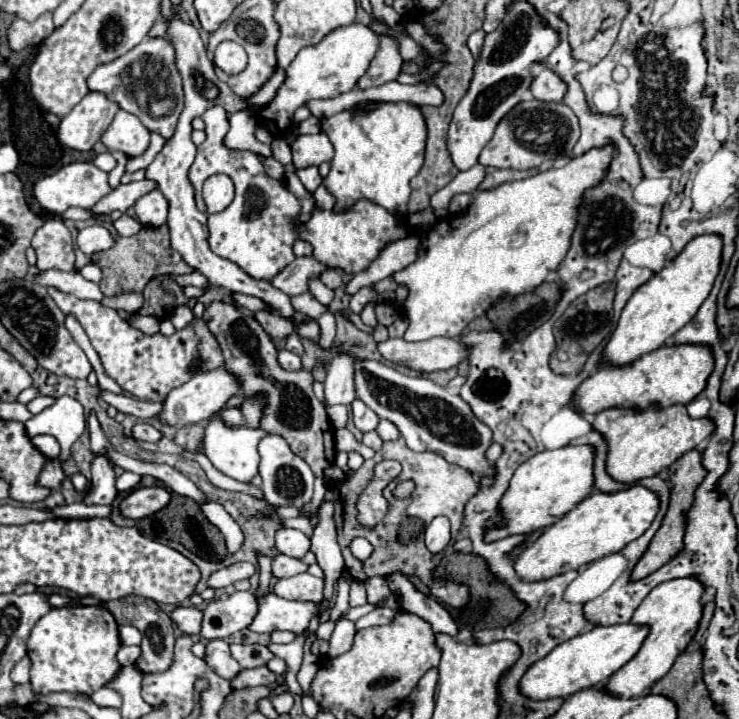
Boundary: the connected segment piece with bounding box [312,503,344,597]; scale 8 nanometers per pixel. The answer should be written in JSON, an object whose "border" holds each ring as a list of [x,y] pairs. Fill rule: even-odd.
{"border":[[[322,503],[320,523],[312,535],[312,551],[318,557],[318,565],[326,573],[326,587],[324,587],[326,597],[332,597],[332,587],[338,575],[344,571],[344,559],[336,541],[336,527],[332,521],[332,513],[334,513],[332,503]]]}

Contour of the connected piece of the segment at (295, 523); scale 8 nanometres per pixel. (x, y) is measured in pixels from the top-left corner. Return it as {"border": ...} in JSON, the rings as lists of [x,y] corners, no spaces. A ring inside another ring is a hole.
{"border":[[[306,516],[298,518],[282,518],[281,524],[285,528],[298,529],[308,536],[311,536],[313,533],[313,527],[310,523],[310,520]]]}

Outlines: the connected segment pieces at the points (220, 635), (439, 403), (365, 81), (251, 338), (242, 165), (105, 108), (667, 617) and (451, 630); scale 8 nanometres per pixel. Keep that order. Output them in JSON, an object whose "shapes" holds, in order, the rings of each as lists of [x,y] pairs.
{"shapes":[[[[250,591],[232,593],[226,599],[216,599],[206,605],[202,611],[202,629],[200,637],[212,641],[212,639],[226,639],[232,633],[246,629],[252,619],[258,613],[256,595]]],[[[354,357],[354,387],[358,399],[372,407],[380,419],[388,419],[398,427],[412,451],[438,453],[454,465],[476,471],[484,487],[492,483],[494,465],[484,457],[484,451],[492,443],[492,431],[474,417],[460,395],[450,393],[426,377],[408,377],[394,367],[358,357]]],[[[372,21],[370,29],[374,33],[380,33],[380,49],[376,51],[376,57],[370,61],[370,67],[366,69],[364,77],[360,77],[358,89],[368,89],[368,87],[376,87],[376,85],[394,81],[398,77],[400,65],[402,65],[402,57],[398,53],[398,43],[392,37],[384,35],[384,31],[388,27],[380,21]]],[[[226,301],[212,303],[204,311],[202,319],[206,321],[210,333],[216,337],[224,357],[224,367],[236,377],[240,391],[250,399],[254,399],[256,395],[266,397],[260,427],[268,433],[276,433],[284,437],[292,453],[302,457],[310,465],[316,477],[322,477],[324,469],[334,465],[334,429],[332,423],[328,421],[322,401],[318,401],[312,391],[312,383],[314,383],[312,373],[306,369],[284,371],[278,365],[276,347],[272,339],[256,323],[254,315],[238,313],[236,305],[232,303]]],[[[210,107],[202,115],[206,123],[206,141],[198,145],[196,161],[190,167],[188,179],[194,187],[194,201],[200,211],[206,211],[202,199],[202,183],[216,173],[224,173],[234,181],[236,197],[228,209],[216,215],[208,215],[208,245],[210,249],[240,265],[250,277],[272,281],[280,269],[290,265],[296,255],[292,245],[296,241],[296,217],[300,213],[300,201],[292,195],[280,181],[266,175],[260,159],[252,151],[230,151],[222,145],[222,139],[228,131],[228,115],[222,107]]],[[[88,93],[58,127],[58,141],[76,151],[90,151],[112,123],[118,105],[104,93]]],[[[694,577],[672,579],[672,581],[666,581],[666,583],[660,583],[658,587],[654,587],[648,593],[648,597],[634,611],[632,623],[634,625],[648,625],[650,633],[644,639],[640,651],[608,679],[608,683],[604,687],[604,691],[608,695],[620,697],[620,699],[640,697],[660,677],[664,677],[670,671],[672,663],[688,647],[688,643],[692,641],[692,637],[698,629],[698,621],[702,617],[702,605],[700,605],[702,593],[704,593],[704,587]]],[[[394,573],[388,577],[388,585],[394,595],[402,597],[402,609],[428,621],[436,633],[448,633],[452,637],[458,633],[458,627],[454,619],[448,615],[448,611],[440,603],[436,603],[432,597],[426,597],[424,593],[420,593],[408,581],[408,577]]]]}

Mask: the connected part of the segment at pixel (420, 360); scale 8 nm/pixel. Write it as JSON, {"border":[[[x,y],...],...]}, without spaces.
{"border":[[[434,337],[420,343],[406,343],[404,339],[386,339],[376,347],[380,355],[388,361],[428,373],[456,367],[468,355],[468,347],[464,343],[448,337]]]}

